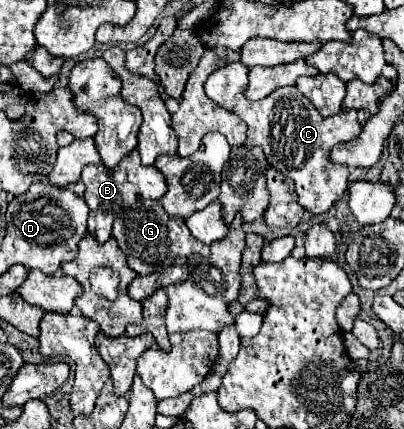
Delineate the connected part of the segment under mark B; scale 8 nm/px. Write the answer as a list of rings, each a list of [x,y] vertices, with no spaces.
[[[130,152],[114,170],[108,170],[106,166],[84,166],[82,170],[82,184],[86,186],[84,198],[90,208],[90,218],[88,218],[88,230],[94,232],[96,240],[104,244],[110,234],[112,234],[112,222],[116,214],[128,206],[132,206],[138,200],[160,200],[166,194],[166,180],[162,172],[158,172],[154,166],[142,166],[138,152]]]

